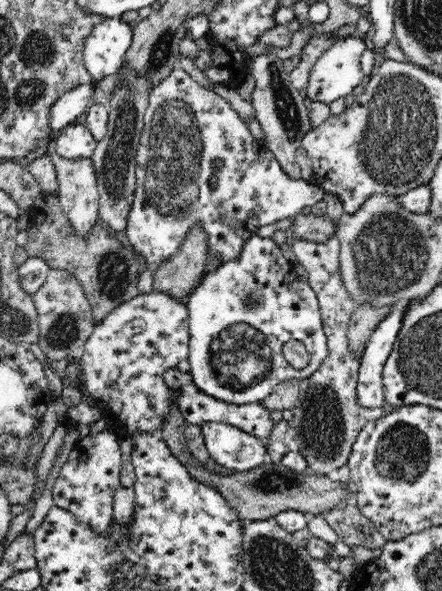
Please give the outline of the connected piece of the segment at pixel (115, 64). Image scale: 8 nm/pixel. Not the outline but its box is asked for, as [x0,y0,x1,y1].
[83,18,132,84]

